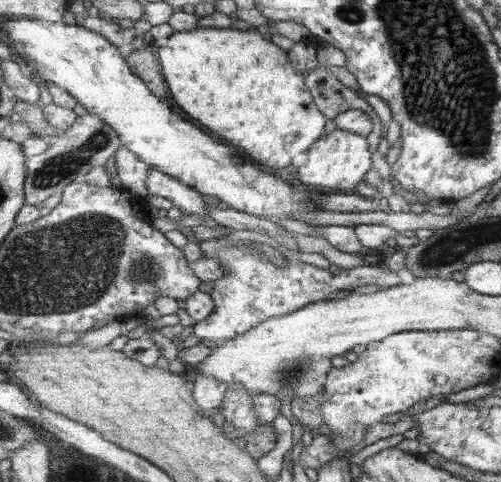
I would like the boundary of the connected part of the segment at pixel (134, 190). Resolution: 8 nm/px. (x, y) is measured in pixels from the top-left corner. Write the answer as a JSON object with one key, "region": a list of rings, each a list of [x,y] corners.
{"region":[[[124,146],[115,152],[114,158],[121,187],[129,189],[132,195],[148,199],[150,195],[146,190],[146,180],[148,180],[151,164],[144,162],[138,154],[134,154]]]}

